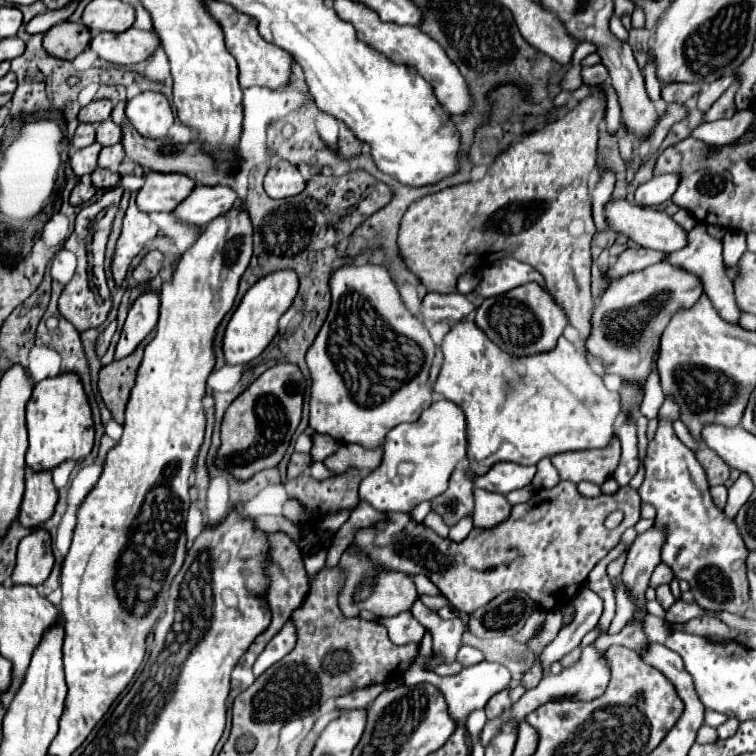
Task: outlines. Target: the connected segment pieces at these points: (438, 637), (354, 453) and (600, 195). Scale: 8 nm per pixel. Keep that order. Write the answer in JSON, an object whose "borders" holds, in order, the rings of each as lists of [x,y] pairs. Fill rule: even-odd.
{"borders":[[[[455,617],[451,621],[437,621],[431,623],[431,635],[433,635],[433,651],[441,653],[445,657],[445,663],[455,661],[457,649],[461,647],[461,635],[465,631],[465,625],[461,617]]],[[[343,444],[337,453],[329,455],[323,463],[333,473],[343,473],[345,469],[351,467],[371,472],[381,463],[381,457],[383,457],[383,447],[367,449],[363,445]]],[[[605,171],[599,179],[599,183],[595,185],[595,189],[592,190],[592,216],[597,231],[607,231],[609,229],[604,209],[607,205],[607,199],[611,199],[613,185],[615,185],[615,175],[611,171]]]]}

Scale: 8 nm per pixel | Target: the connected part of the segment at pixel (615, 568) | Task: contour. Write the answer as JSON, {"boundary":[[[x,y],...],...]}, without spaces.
{"boundary":[[[623,553],[623,555],[619,555],[615,561],[611,561],[611,563],[607,565],[607,575],[609,575],[609,579],[611,579],[611,581],[613,581],[613,579],[617,579],[617,577],[621,575],[623,565],[625,565],[625,553]]]}

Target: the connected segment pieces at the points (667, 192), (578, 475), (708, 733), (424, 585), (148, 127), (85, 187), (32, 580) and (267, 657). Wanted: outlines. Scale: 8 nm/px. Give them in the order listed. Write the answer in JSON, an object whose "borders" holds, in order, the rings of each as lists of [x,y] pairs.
{"borders":[[[[677,175],[653,177],[651,181],[643,183],[635,191],[635,203],[637,205],[657,205],[657,203],[663,203],[663,201],[671,199],[671,195],[677,189],[677,183],[679,183]]],[[[613,439],[611,447],[595,451],[569,451],[567,455],[551,457],[553,467],[559,471],[559,477],[571,483],[591,481],[595,485],[605,483],[617,469],[619,463],[619,441]]],[[[703,725],[699,731],[697,731],[697,743],[713,743],[713,741],[717,741],[718,735],[717,731],[713,729],[713,727],[709,727],[709,725]]],[[[415,575],[413,581],[415,581],[419,595],[441,595],[441,591],[435,587],[435,583],[431,583],[425,575]]],[[[145,91],[127,101],[125,115],[139,135],[149,139],[161,139],[173,125],[173,111],[169,101],[161,93]]],[[[83,179],[83,181],[79,181],[79,183],[73,187],[71,197],[69,197],[69,203],[71,203],[73,207],[77,207],[77,205],[87,203],[87,201],[89,201],[93,195],[95,195],[93,185],[91,185],[87,179]]],[[[37,529],[19,543],[13,585],[41,585],[53,569],[51,537],[45,529]]],[[[287,621],[285,627],[267,643],[263,653],[257,657],[253,665],[253,675],[259,677],[263,671],[267,671],[273,663],[281,661],[297,643],[297,627],[293,621]]]]}

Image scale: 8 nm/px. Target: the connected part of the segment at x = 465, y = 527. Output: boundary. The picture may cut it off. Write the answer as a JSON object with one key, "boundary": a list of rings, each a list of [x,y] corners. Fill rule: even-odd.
{"boundary":[[[463,517],[459,525],[453,525],[453,527],[449,529],[449,539],[451,539],[451,541],[463,541],[463,539],[467,537],[467,533],[471,531],[471,527],[473,527],[471,517]]]}

